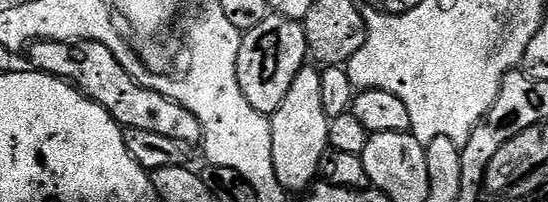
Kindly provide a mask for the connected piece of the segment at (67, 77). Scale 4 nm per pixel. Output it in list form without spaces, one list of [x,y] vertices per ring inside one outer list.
[[[33,41],[25,53],[25,61],[34,72],[53,75],[74,85],[90,101],[96,101],[118,125],[126,128],[140,128],[141,131],[153,132],[181,142],[188,147],[198,146],[203,139],[201,123],[185,107],[181,107],[164,93],[154,93],[151,89],[141,87],[119,65],[117,55],[105,47],[105,43],[96,41]]]

